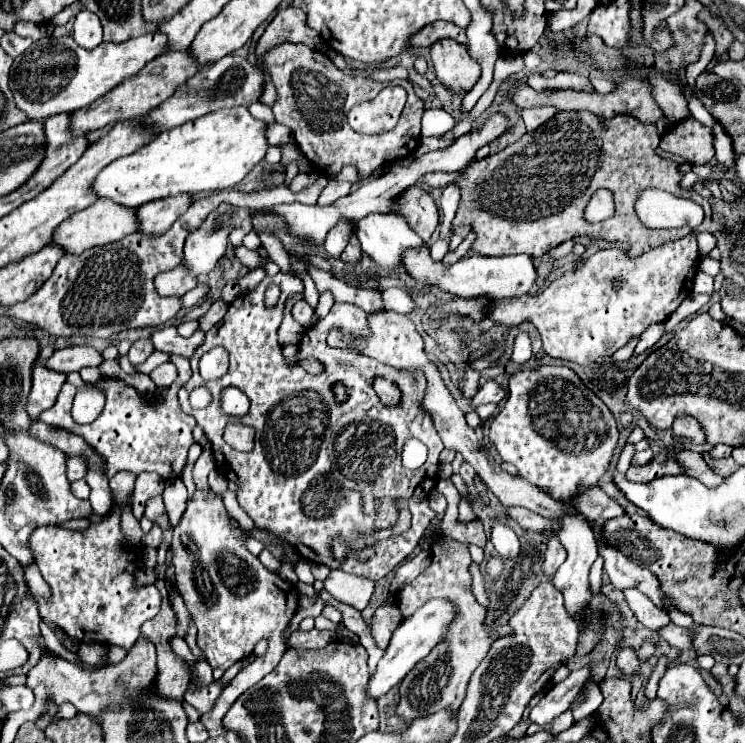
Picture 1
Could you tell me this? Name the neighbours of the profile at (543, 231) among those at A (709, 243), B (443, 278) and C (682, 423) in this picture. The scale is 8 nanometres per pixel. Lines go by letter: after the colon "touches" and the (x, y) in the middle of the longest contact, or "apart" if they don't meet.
A: touches (706, 231)
B: touches (503, 255)
C: apart

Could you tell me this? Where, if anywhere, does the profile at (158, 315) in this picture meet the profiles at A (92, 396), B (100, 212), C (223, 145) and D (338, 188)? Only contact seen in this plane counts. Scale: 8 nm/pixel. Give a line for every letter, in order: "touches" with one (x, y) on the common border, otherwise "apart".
A: apart
B: touches (99, 245)
C: touches (213, 191)
D: touches (322, 190)

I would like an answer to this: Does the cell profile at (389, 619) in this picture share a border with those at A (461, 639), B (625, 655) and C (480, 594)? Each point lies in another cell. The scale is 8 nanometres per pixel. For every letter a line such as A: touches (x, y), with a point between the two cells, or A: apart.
A: touches (399, 610)
B: apart
C: apart

